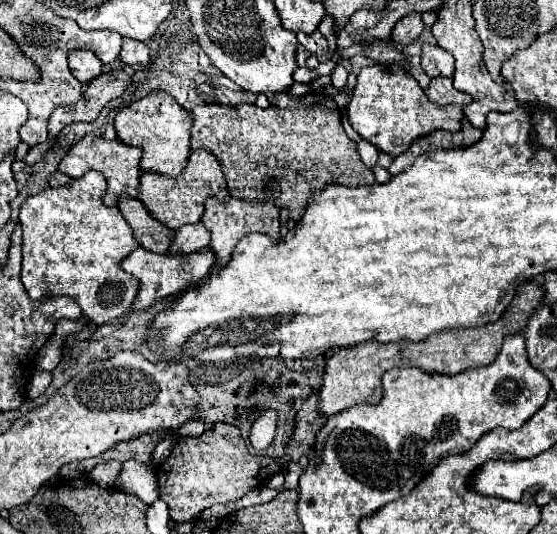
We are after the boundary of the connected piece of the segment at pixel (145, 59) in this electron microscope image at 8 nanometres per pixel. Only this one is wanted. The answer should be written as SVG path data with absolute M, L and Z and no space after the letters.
M124 39L122 43L122 51L120 51L120 61L128 67L132 67L134 71L142 71L150 65L150 55L148 55L148 47L142 41L134 41L134 39Z

